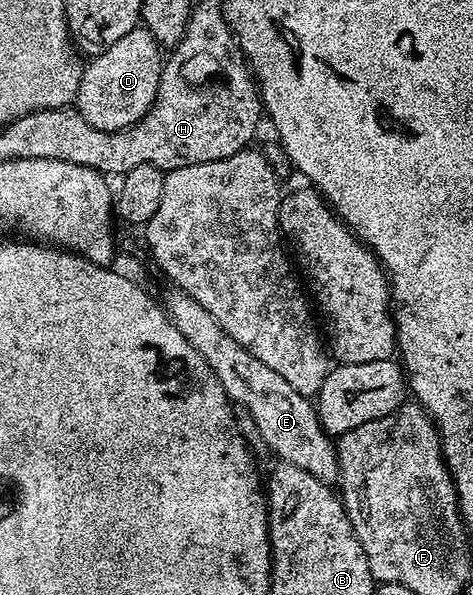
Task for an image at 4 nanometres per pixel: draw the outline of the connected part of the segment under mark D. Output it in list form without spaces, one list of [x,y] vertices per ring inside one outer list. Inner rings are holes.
[[[139,27],[87,61],[90,62],[85,62],[76,98],[78,113],[84,115],[92,127],[109,133],[135,125],[152,107],[160,87],[164,53],[158,40],[147,29]]]

